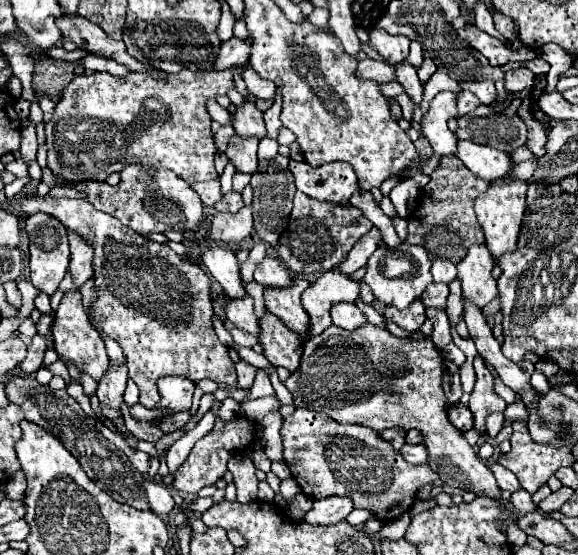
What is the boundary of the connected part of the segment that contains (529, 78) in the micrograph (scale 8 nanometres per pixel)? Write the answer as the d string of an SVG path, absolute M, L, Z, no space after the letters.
M516 68L516 70L510 70L506 72L506 88L510 92L522 92L522 90L530 90L532 84L534 84L534 72L530 72L528 68Z

